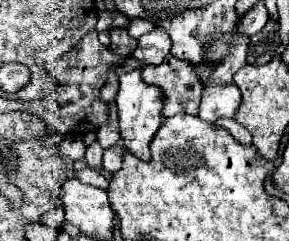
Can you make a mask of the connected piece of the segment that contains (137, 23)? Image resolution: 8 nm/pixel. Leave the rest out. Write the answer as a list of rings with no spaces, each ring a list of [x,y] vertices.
[[[132,19],[130,21],[130,27],[128,27],[128,33],[134,37],[134,39],[140,39],[144,33],[152,31],[154,25],[150,25],[150,21],[144,21],[144,19]]]

